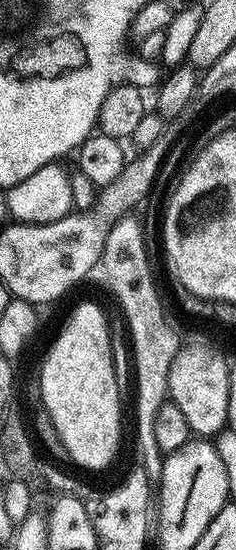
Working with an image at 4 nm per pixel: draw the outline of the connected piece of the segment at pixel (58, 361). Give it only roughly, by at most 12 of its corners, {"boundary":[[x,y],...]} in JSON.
{"boundary":[[97,303],[65,319],[41,403],[65,451],[101,471],[121,447],[121,387]]}

